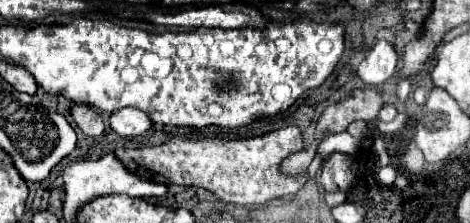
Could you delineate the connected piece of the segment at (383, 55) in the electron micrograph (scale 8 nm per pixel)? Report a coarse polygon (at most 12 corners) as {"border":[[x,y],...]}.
{"border":[[378,40],[360,62],[358,76],[382,86],[394,76],[398,52]]}

